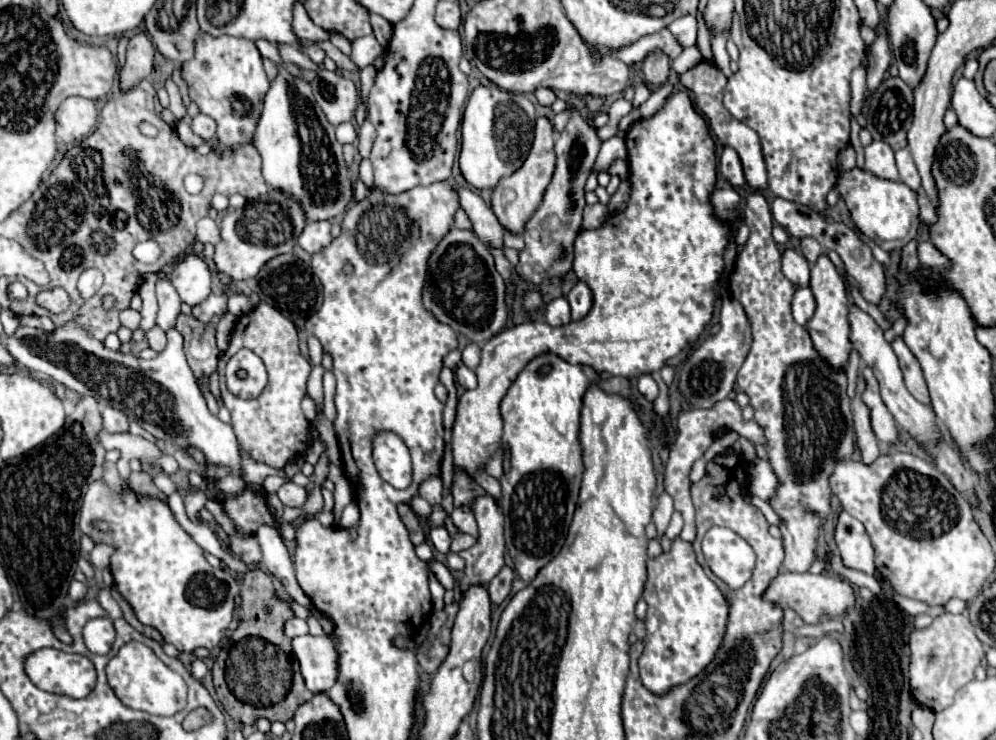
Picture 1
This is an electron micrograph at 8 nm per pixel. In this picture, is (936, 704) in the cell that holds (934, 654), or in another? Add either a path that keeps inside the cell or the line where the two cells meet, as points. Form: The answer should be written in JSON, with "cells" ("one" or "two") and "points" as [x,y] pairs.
{"cells":"one","points":[[946,675]]}

